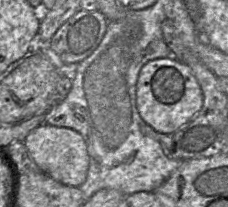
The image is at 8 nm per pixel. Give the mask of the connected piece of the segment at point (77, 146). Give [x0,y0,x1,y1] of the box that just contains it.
[23,123,89,187]

